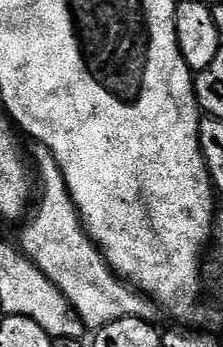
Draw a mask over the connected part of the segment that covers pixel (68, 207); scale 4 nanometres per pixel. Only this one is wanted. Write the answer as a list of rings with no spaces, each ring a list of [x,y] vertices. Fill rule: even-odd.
[[[44,148],[38,151],[35,170],[39,175],[39,197],[28,219],[29,227],[21,234],[21,253],[41,269],[43,276],[47,276],[55,288],[59,288],[59,292],[63,292],[86,328],[100,328],[124,318],[141,318],[144,322],[153,322],[154,303],[134,290],[125,279],[117,277],[117,273],[101,255],[101,249],[93,237],[85,230],[81,214],[69,194],[60,163],[51,151]]]

